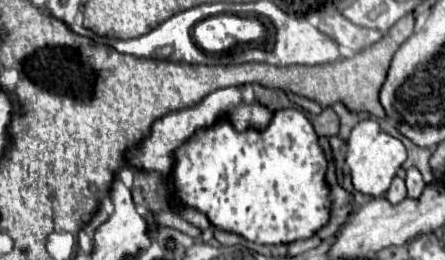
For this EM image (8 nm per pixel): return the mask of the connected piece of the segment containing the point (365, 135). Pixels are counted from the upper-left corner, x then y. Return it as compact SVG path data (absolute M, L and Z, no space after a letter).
M366 118L352 128L352 134L348 138L346 164L352 174L352 184L358 192L374 196L374 198L384 196L386 190L390 188L390 182L396 176L398 168L404 164L404 160L406 160L406 148L402 144L402 140L386 134L376 120Z

